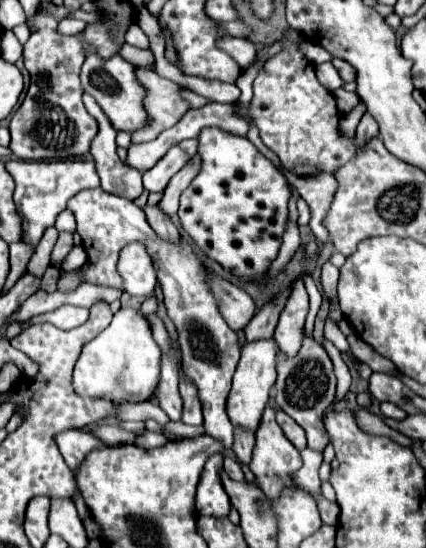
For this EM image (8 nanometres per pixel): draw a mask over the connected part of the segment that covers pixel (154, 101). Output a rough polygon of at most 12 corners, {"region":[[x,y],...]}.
{"region":[[137,67],[147,89],[149,127],[133,143],[155,139],[191,107],[153,67]]}

